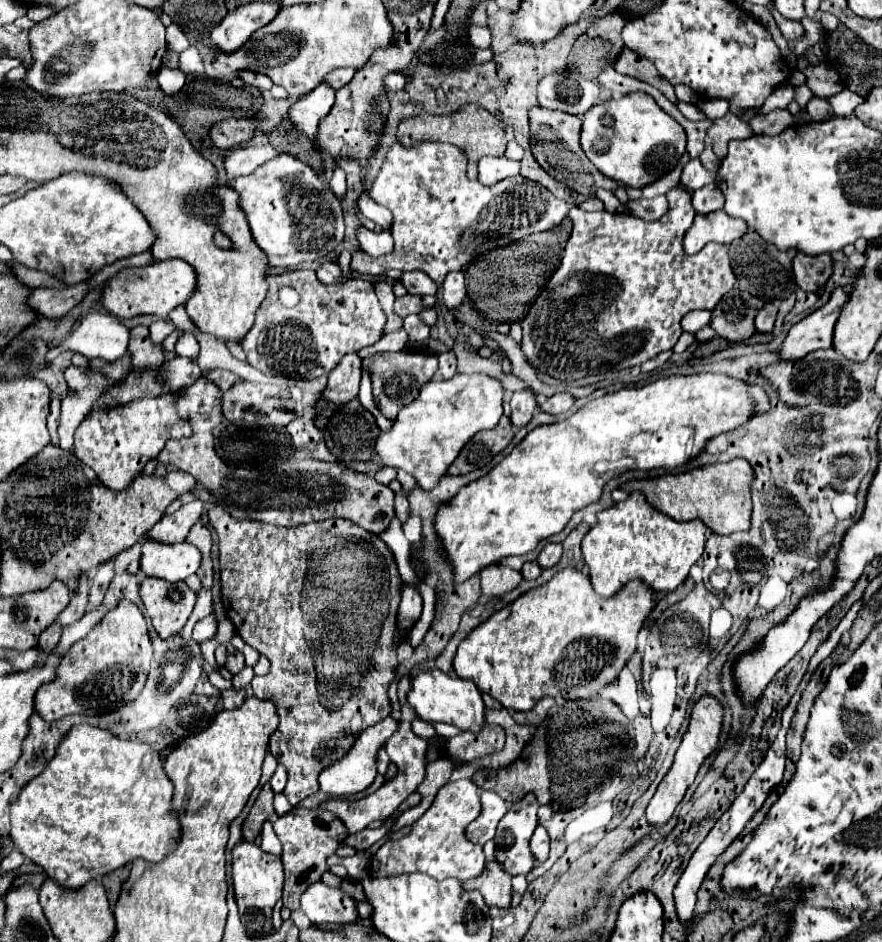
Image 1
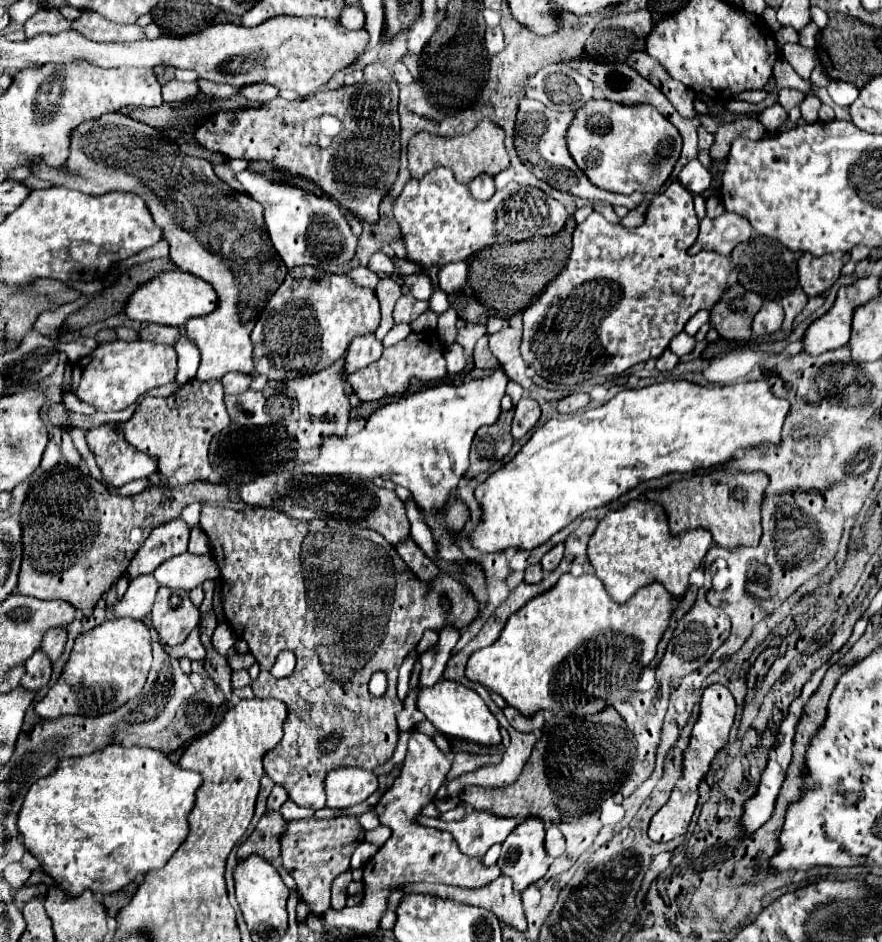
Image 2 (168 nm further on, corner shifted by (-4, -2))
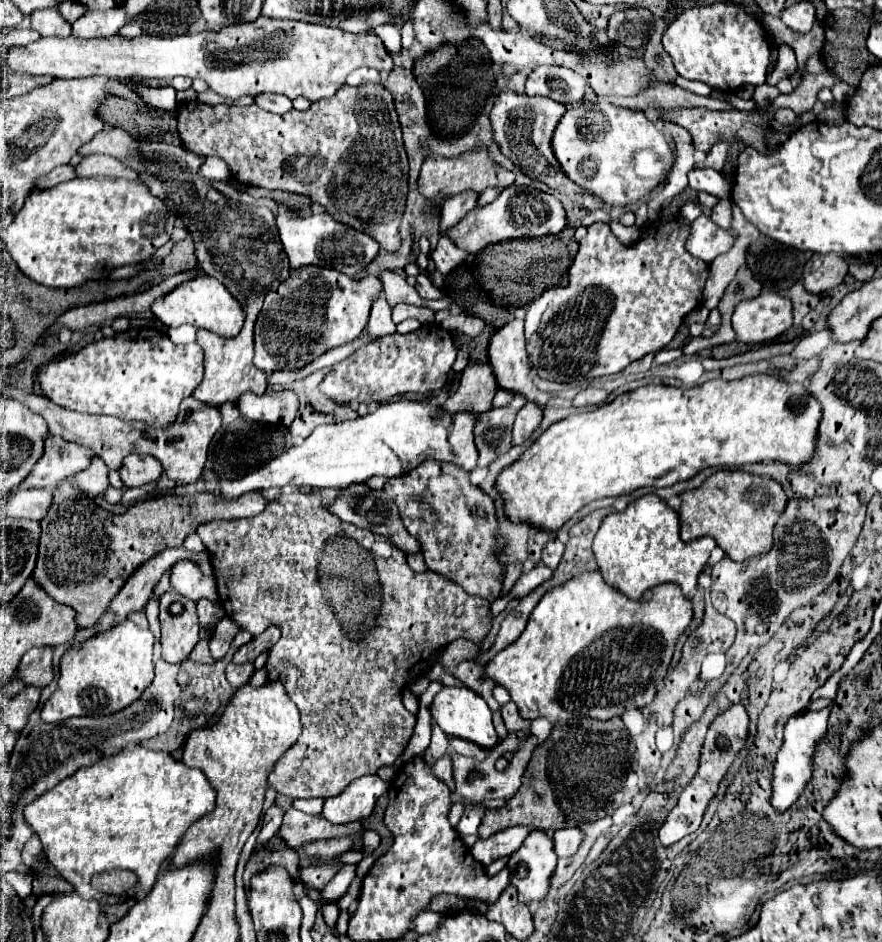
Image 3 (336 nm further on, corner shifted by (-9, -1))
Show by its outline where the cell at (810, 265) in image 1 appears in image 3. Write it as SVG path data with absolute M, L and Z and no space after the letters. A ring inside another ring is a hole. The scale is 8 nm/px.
M813 254L803 270L805 290L813 294L823 294L835 288L847 276L847 262L839 254Z

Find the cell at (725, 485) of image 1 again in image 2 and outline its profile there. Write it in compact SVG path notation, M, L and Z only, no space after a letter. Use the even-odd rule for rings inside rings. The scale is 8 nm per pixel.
M716 469L712 473L674 481L666 489L656 491L654 499L666 509L672 533L684 533L696 527L704 527L712 533L714 543L720 547L754 547L758 545L762 535L760 507L766 485L768 477L764 473L728 473L726 469Z

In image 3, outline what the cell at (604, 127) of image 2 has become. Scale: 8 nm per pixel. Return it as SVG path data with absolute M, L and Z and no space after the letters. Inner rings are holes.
M609 102L569 108L561 116L561 122L557 124L557 130L553 132L553 154L563 174L569 180L573 180L577 186L587 190L595 198L599 198L605 206L613 206L613 208L623 208L645 198L653 188L657 188L667 178L675 162L673 150L669 142L665 140L663 132L651 120L647 120L643 112L619 108Z

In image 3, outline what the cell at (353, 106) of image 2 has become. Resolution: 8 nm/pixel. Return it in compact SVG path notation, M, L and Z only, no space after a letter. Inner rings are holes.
M381 84L359 88L343 86L333 98L313 102L307 112L291 110L283 116L253 106L209 106L199 100L179 102L175 110L177 132L183 146L197 156L219 156L231 170L231 176L247 186L297 192L321 204L337 222L369 234L385 250L397 250L401 244L399 222L407 198L407 154L403 148L401 126L397 120L393 96Z

